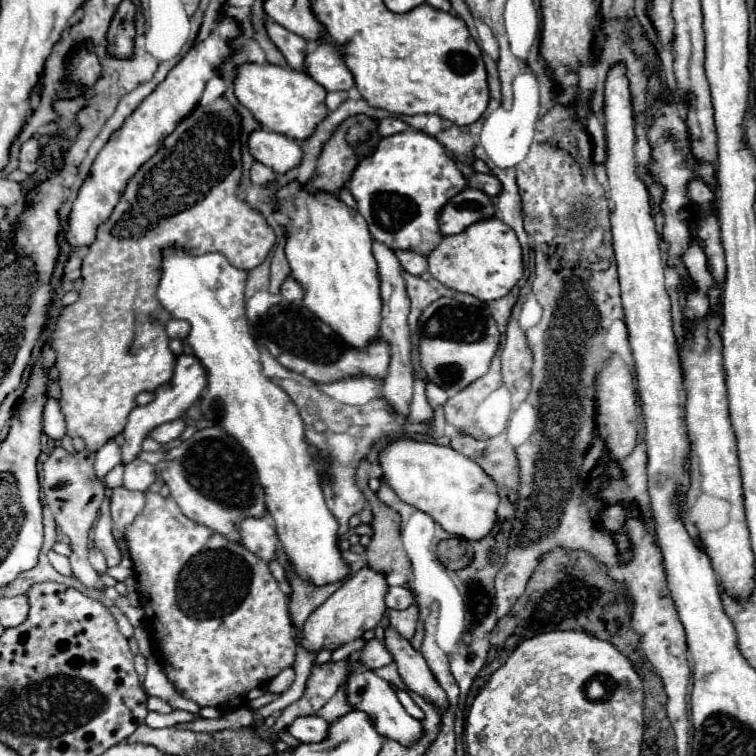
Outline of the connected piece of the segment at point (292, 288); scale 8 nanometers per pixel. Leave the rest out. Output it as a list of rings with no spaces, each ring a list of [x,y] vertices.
[[[287,277],[287,279],[283,281],[283,285],[281,285],[281,295],[283,295],[287,301],[299,301],[299,299],[303,297],[303,289],[301,289],[301,285],[299,285],[295,279]]]

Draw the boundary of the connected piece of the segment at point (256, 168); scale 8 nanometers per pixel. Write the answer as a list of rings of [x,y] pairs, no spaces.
[[[255,161],[255,163],[251,165],[249,177],[251,177],[251,183],[255,183],[255,185],[267,185],[267,183],[275,181],[275,173],[273,173],[267,165],[263,165],[263,163],[259,163],[259,161]]]

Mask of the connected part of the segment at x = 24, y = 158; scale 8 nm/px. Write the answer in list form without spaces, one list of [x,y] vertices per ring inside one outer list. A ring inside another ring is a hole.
[[[29,139],[21,145],[19,151],[19,169],[25,173],[33,173],[37,169],[35,161],[39,157],[39,149],[41,149],[41,141],[39,139]]]

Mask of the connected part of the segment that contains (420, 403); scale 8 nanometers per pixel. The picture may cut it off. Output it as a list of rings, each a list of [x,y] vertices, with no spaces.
[[[415,375],[415,391],[413,391],[413,403],[409,411],[409,421],[425,421],[431,415],[433,415],[433,409],[425,397],[425,383]]]

